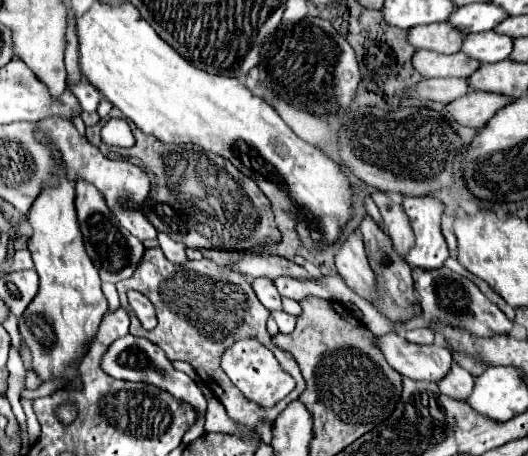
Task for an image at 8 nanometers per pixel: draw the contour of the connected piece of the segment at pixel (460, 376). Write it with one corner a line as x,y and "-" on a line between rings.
453,364
451,372
439,382
439,390
449,398
465,400
473,390
473,376
459,364

